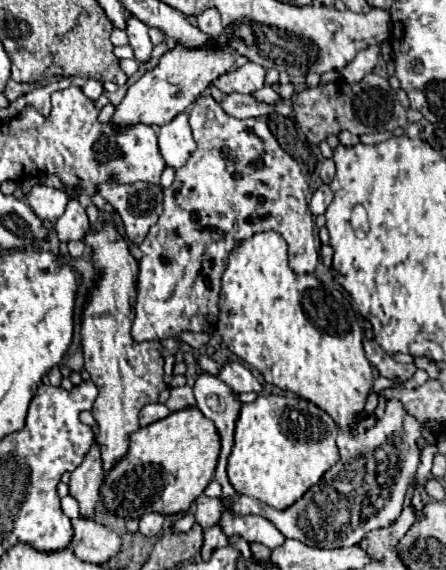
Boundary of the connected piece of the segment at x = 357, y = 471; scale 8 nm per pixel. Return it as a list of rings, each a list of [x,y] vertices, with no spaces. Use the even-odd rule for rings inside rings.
[[[398,400],[386,402],[384,418],[368,432],[348,438],[346,432],[338,434],[340,460],[322,476],[322,480],[312,486],[298,502],[286,510],[270,508],[260,500],[254,500],[244,494],[236,494],[230,502],[222,498],[224,508],[232,508],[236,514],[258,514],[268,518],[286,538],[300,540],[316,548],[342,548],[358,544],[366,532],[384,528],[394,522],[404,506],[406,490],[418,468],[418,438],[420,422],[410,416]],[[382,448],[382,484],[378,484],[374,450]]]

